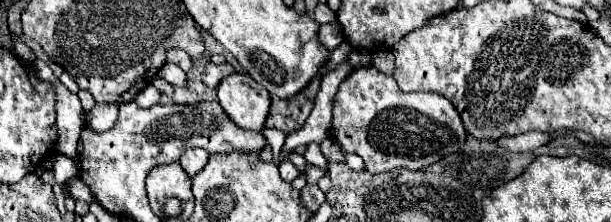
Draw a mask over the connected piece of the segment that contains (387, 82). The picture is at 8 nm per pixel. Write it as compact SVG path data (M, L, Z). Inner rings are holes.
M362 66L352 70L346 80L340 84L334 106L332 106L332 138L344 148L344 152L358 154L364 160L364 170L370 174L390 172L396 168L422 170L448 154L454 154L462 148L466 140L466 130L462 120L446 98L434 92L402 92L392 76L386 76L376 66Z

